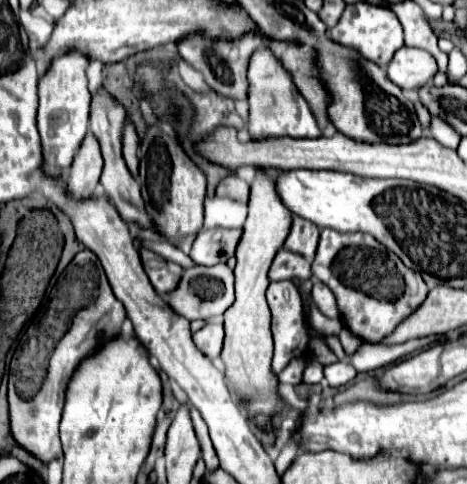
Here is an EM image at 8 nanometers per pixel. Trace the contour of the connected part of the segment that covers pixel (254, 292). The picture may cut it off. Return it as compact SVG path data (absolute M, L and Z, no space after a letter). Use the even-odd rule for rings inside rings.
M257 169L255 181L251 185L251 197L249 197L249 215L243 227L243 237L239 241L237 247L237 265L235 265L235 303L225 311L225 345L221 351L221 361L225 365L225 373L231 381L231 387L235 389L235 393L241 397L245 397L249 401L247 411L249 413L265 413L265 415L275 415L279 411L279 401L281 397L277 395L277 377L271 373L271 355L273 355L273 339L271 339L271 313L265 301L265 289L269 285L267 281L267 271L269 265L277 253L277 249L283 245L287 233L289 233L289 225L291 225L291 215L285 209L285 205L281 203L279 195L275 193L273 181L269 177L267 171Z

